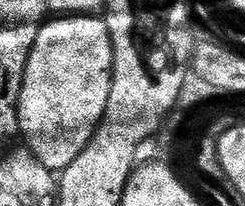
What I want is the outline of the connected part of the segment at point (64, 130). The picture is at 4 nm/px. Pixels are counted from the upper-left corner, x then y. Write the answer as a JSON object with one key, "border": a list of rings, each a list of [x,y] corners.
{"border":[[[53,17],[42,26],[27,61],[17,125],[24,146],[47,170],[63,172],[83,153],[105,115],[112,76],[113,46],[104,18]]]}

